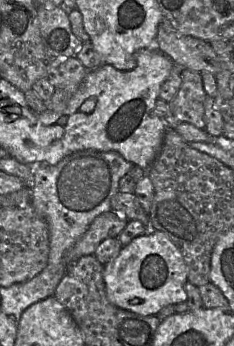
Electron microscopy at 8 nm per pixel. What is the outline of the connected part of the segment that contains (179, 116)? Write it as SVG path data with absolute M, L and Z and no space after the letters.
M185 68L181 70L181 86L176 96L168 103L167 114L164 116L168 129L175 129L179 123L189 123L199 129L206 127L204 91L201 74Z

